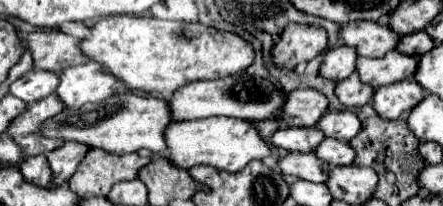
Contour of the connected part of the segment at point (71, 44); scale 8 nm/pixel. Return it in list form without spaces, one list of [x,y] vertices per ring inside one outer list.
[[[34,32],[26,44],[34,56],[34,68],[62,72],[70,64],[88,62],[88,56],[78,46],[80,40],[64,32]]]

